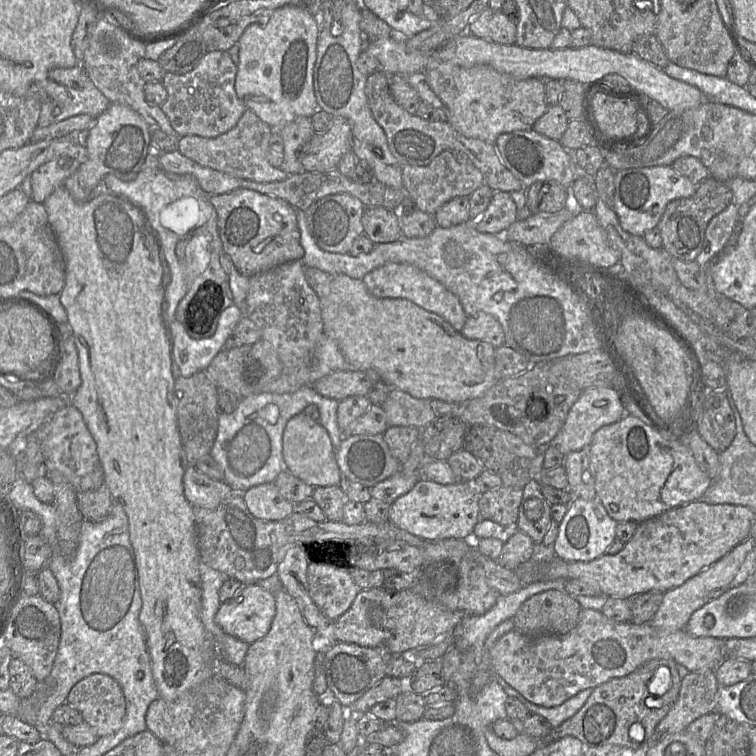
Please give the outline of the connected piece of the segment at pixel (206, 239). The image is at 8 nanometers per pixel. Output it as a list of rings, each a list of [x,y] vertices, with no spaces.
[[[202,234],[202,235],[191,235],[189,242],[186,245],[186,249],[185,249],[185,254],[184,254],[184,259],[183,260],[179,260],[176,256],[175,253],[175,247],[171,247],[171,242],[170,242],[170,247],[169,247],[169,251],[167,252],[167,256],[166,261],[170,270],[170,278],[169,278],[169,282],[166,286],[166,297],[165,297],[165,301],[164,301],[164,326],[167,327],[167,331],[168,331],[168,335],[169,335],[169,327],[171,324],[171,316],[173,315],[173,313],[176,311],[179,302],[181,301],[181,299],[185,296],[185,294],[188,291],[188,288],[190,287],[192,281],[197,278],[200,274],[202,274],[206,268],[209,265],[210,262],[210,235],[209,234]]]

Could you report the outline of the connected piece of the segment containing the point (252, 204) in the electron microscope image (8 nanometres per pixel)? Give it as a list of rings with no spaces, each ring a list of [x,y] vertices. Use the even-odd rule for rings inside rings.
[[[244,188],[210,196],[209,201],[217,213],[223,250],[242,275],[250,278],[278,265],[301,261],[303,258],[296,209],[288,202]]]

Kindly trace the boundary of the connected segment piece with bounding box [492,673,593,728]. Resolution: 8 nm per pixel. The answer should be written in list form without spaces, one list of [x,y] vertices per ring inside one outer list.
[[[494,673],[494,678],[492,680],[497,680],[499,685],[503,688],[508,696],[516,698],[520,701],[532,714],[539,715],[545,718],[552,726],[556,728],[561,725],[564,721],[575,715],[585,704],[588,697],[591,695],[593,689],[588,688],[580,691],[573,697],[566,700],[559,706],[546,708],[542,706],[535,705],[528,700],[526,700],[518,691],[507,684],[500,676]]]

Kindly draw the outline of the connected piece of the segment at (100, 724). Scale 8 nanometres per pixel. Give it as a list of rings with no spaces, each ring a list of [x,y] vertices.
[[[94,673],[76,683],[66,702],[81,712],[84,722],[93,727],[99,737],[116,733],[125,722],[126,698],[120,684],[112,677]]]

